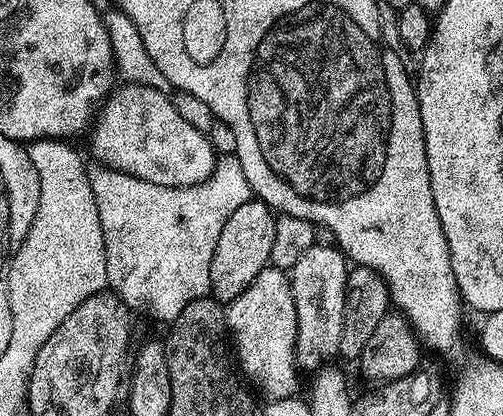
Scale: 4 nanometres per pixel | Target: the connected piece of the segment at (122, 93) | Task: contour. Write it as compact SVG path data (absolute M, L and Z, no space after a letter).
M124 84L104 99L105 107L96 115L89 146L98 163L124 174L160 186L190 186L213 171L215 151L199 128L191 128L175 112L172 97L150 86Z

